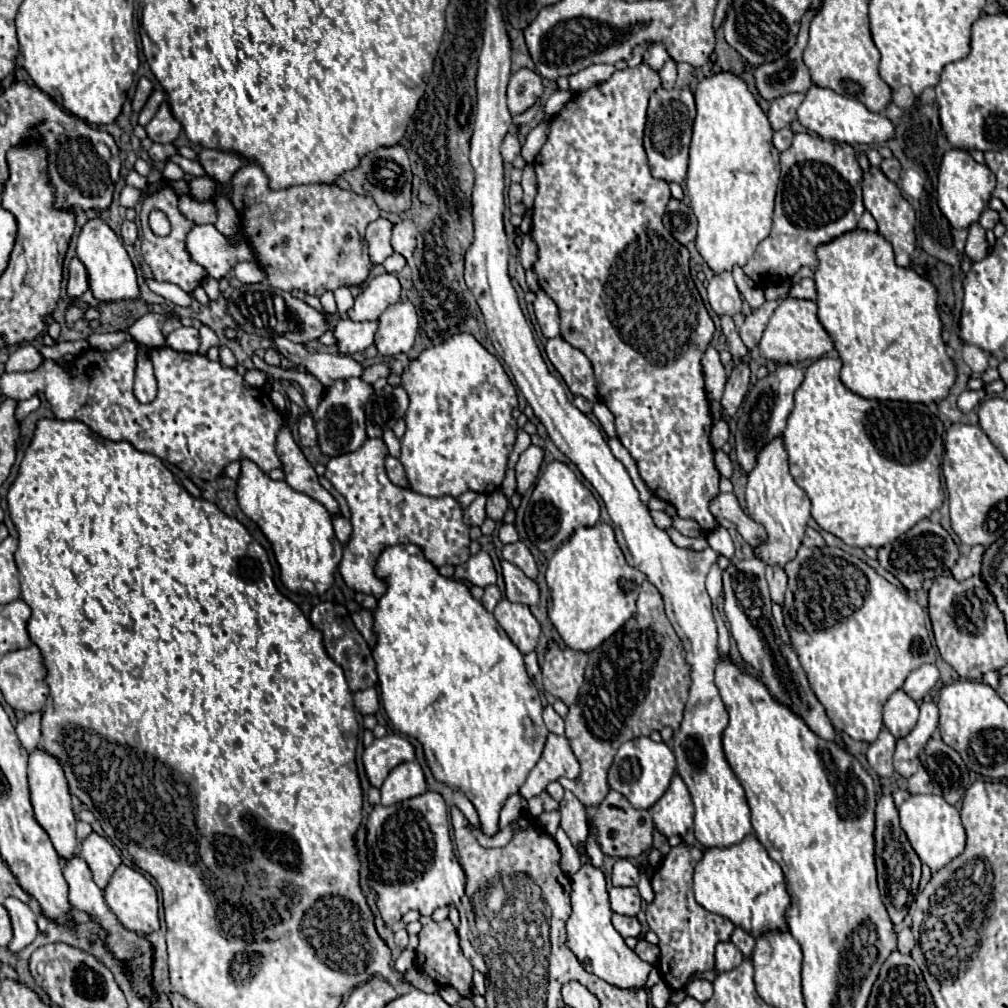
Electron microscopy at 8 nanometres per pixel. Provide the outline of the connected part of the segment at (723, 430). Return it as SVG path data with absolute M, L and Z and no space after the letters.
M718 420L718 422L714 422L714 426L712 426L712 432L710 432L710 446L714 448L714 450L720 450L722 448L722 444L728 440L728 424L724 422L724 420Z

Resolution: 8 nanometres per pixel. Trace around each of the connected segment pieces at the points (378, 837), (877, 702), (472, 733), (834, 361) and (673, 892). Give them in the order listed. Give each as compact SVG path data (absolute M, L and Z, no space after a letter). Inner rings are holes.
M424 792L394 806L374 806L366 822L366 848L368 848L368 886L376 894L376 904L386 926L392 926L408 910L430 916L436 908L456 906L464 896L464 870L454 856L454 846L448 830L448 812L444 798L438 792Z
M800 546L798 556L788 562L784 570L788 574L788 588L794 594L796 622L802 628L790 630L792 646L798 652L812 692L826 708L834 728L842 730L854 740L874 742L882 730L882 708L888 696L902 688L912 670L936 660L924 622L924 610L898 586L890 584L866 562L844 550L826 548L822 554L820 548Z
M400 544L386 548L376 564L376 576L388 582L388 590L374 610L378 644L372 650L382 704L394 728L422 744L428 766L438 766L440 772L432 772L432 776L460 790L474 804L480 830L494 836L502 806L512 794L518 794L546 744L548 728L542 720L540 694L530 684L520 650L500 630L494 616L472 598L462 582L440 576L436 566L418 554L418 546Z
M820 358L816 362L812 362L806 368L804 374L804 382L800 384L800 388L794 394L794 410L788 418L788 426L782 432L782 442L788 454L788 462L790 462L790 474L796 480L796 484L806 492L806 496L812 502L812 518L818 522L818 526L824 532L830 532L834 536L838 536L842 542L850 544L850 546L858 546L858 548L880 548L886 546L890 542L894 542L900 534L908 532L918 520L928 518L934 510L938 510L944 502L944 492L942 492L942 482L940 482L940 466L942 466L942 456L944 456L944 424L942 420L932 412L930 406L926 404L910 404L910 402L896 402L896 400L868 400L862 398L858 394L854 394L852 390L848 390L842 382L840 382L840 368L842 362L840 358Z
M682 844L672 848L664 858L660 868L652 876L654 900L646 906L646 922L658 936L658 948L662 952L656 968L670 984L672 990L682 990L692 980L696 972L708 972L714 968L714 948L718 942L730 940L734 924L718 914L706 912L696 900L692 890L694 864L702 860L702 850L692 844Z

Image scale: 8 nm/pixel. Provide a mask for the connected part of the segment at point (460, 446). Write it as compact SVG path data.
M462 332L446 338L434 348L422 350L418 358L410 360L400 378L400 386L406 388L410 396L410 408L406 410L406 432L400 438L400 462L404 464L410 488L432 498L456 498L468 490L478 494L498 490L506 474L508 456L516 442L516 420L512 418L512 410L518 408L516 388L498 358L492 356L474 336Z

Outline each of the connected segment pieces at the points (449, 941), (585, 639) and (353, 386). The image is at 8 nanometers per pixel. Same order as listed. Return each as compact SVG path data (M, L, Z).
M450 920L444 922L426 922L422 930L418 932L418 948L416 948L416 966L426 972L438 986L452 986L456 988L462 996L470 994L472 988L472 964L470 960L462 954L460 950L460 940L456 934L456 928L452 926Z
M600 522L592 528L580 528L554 552L546 568L546 584L552 598L548 608L550 622L568 648L592 652L630 620L644 580L642 572L628 566L612 526Z
M360 378L338 380L326 390L318 410L312 414L316 422L316 430L318 430L318 444L324 456L334 458L340 454L348 454L348 452L358 450L364 444L366 440L364 404L370 398L370 394L372 394L372 386Z

